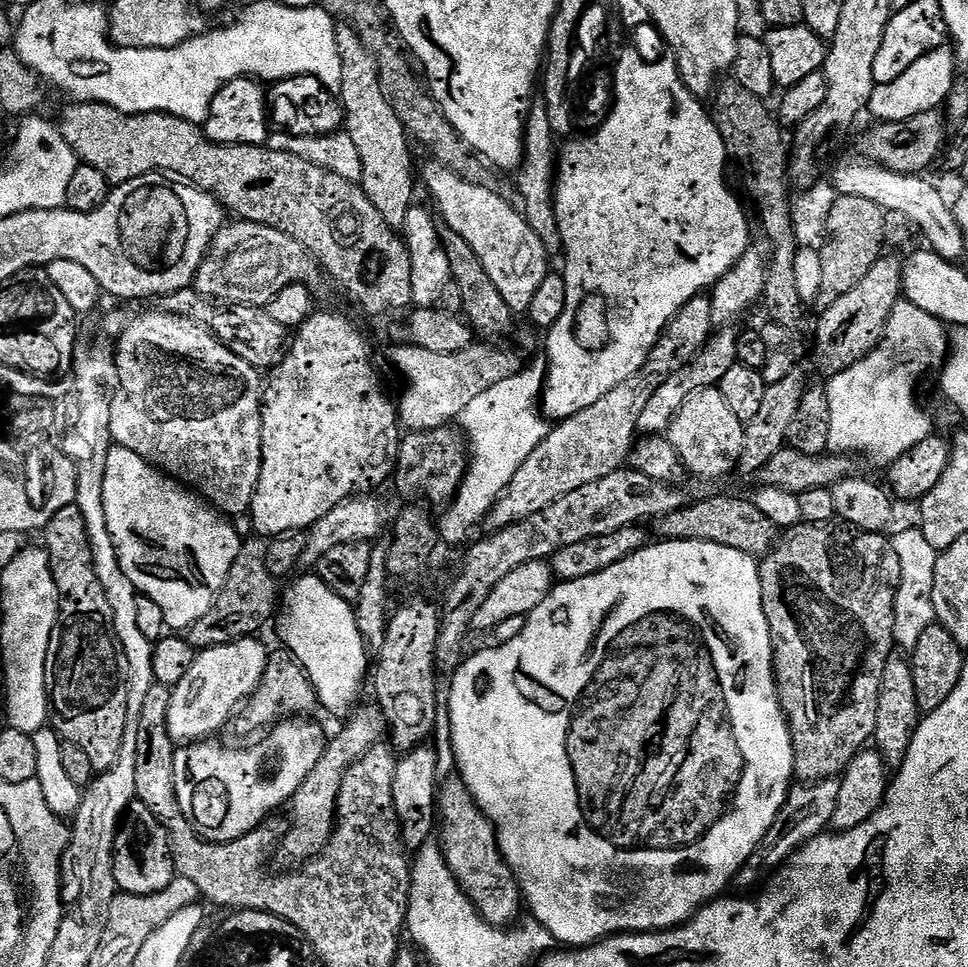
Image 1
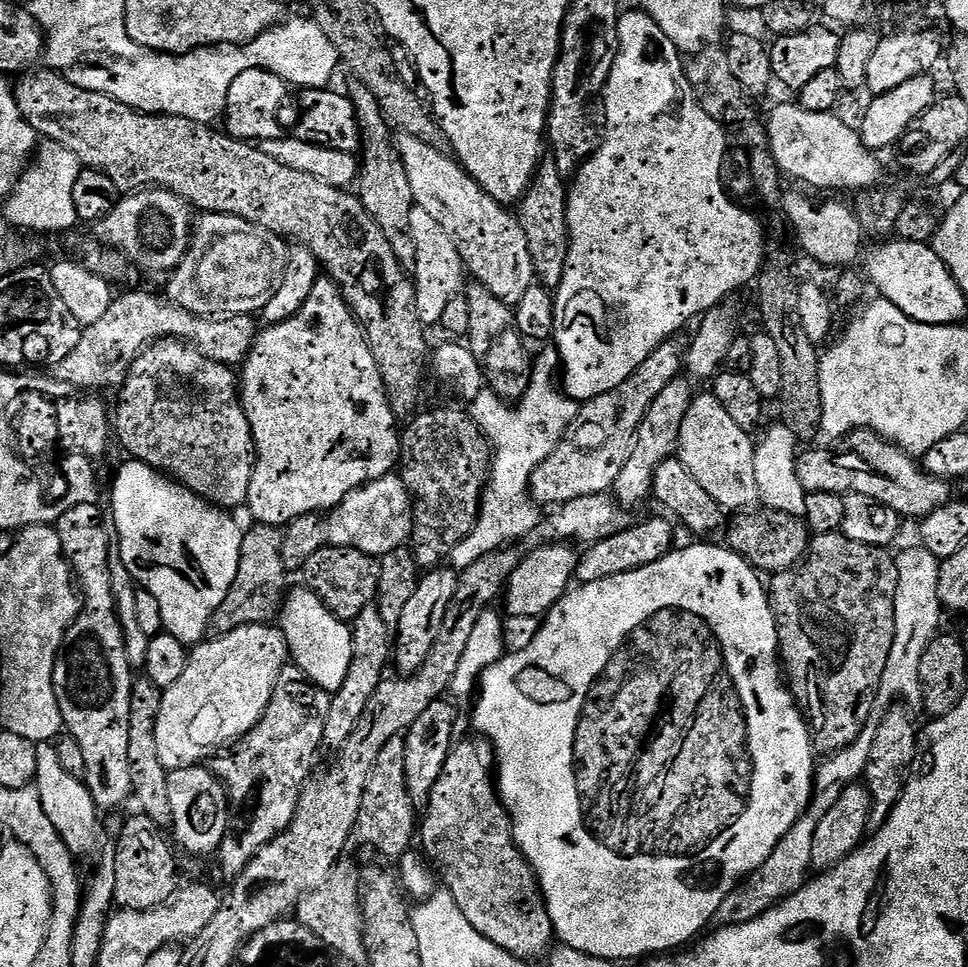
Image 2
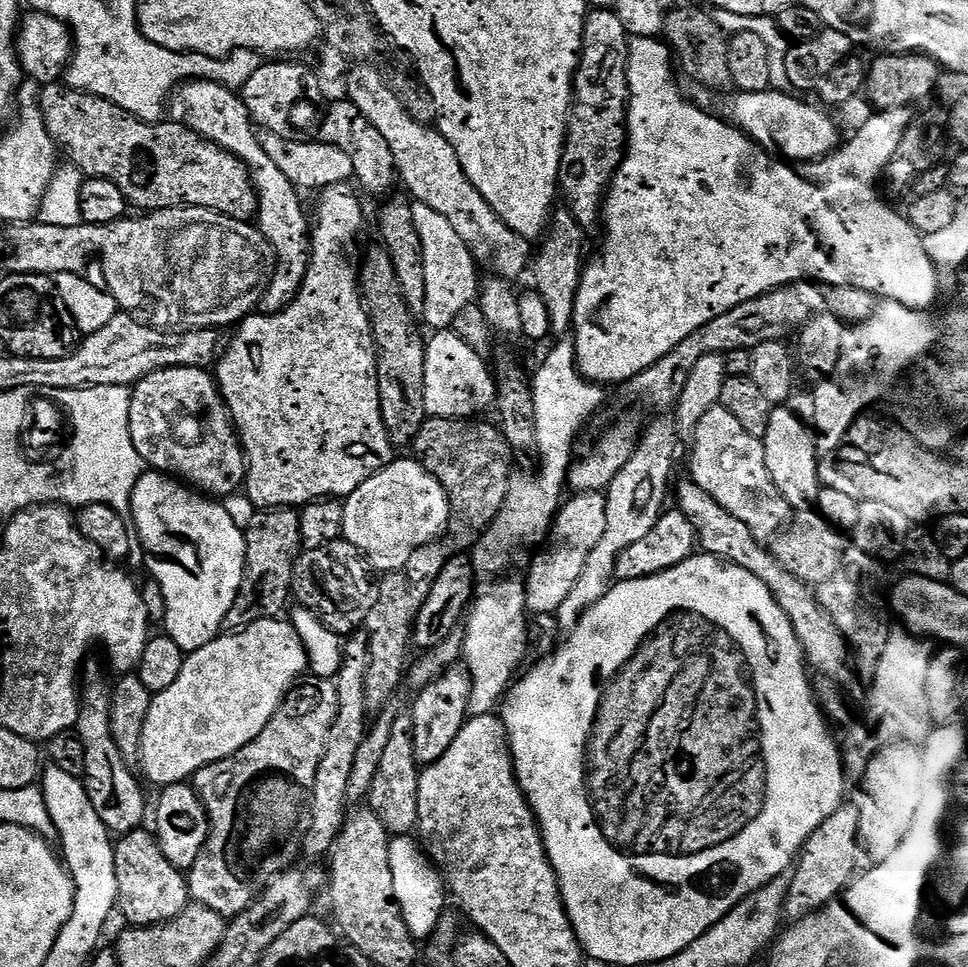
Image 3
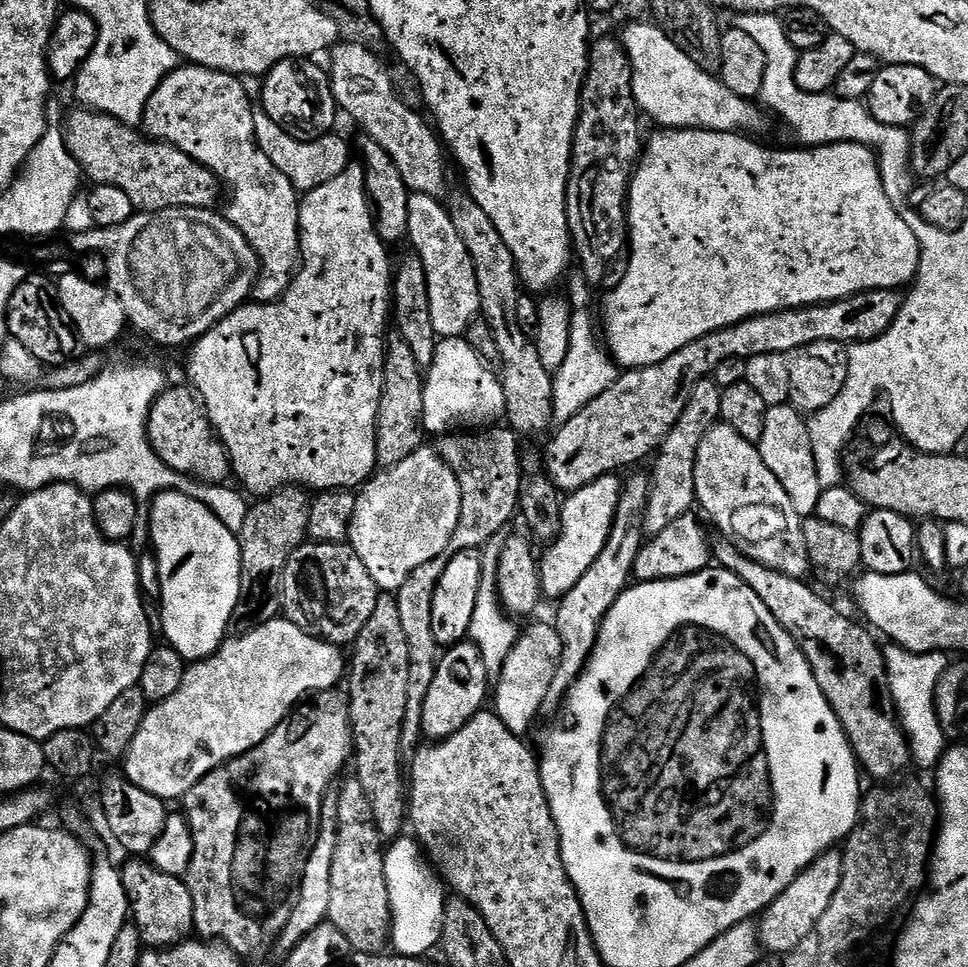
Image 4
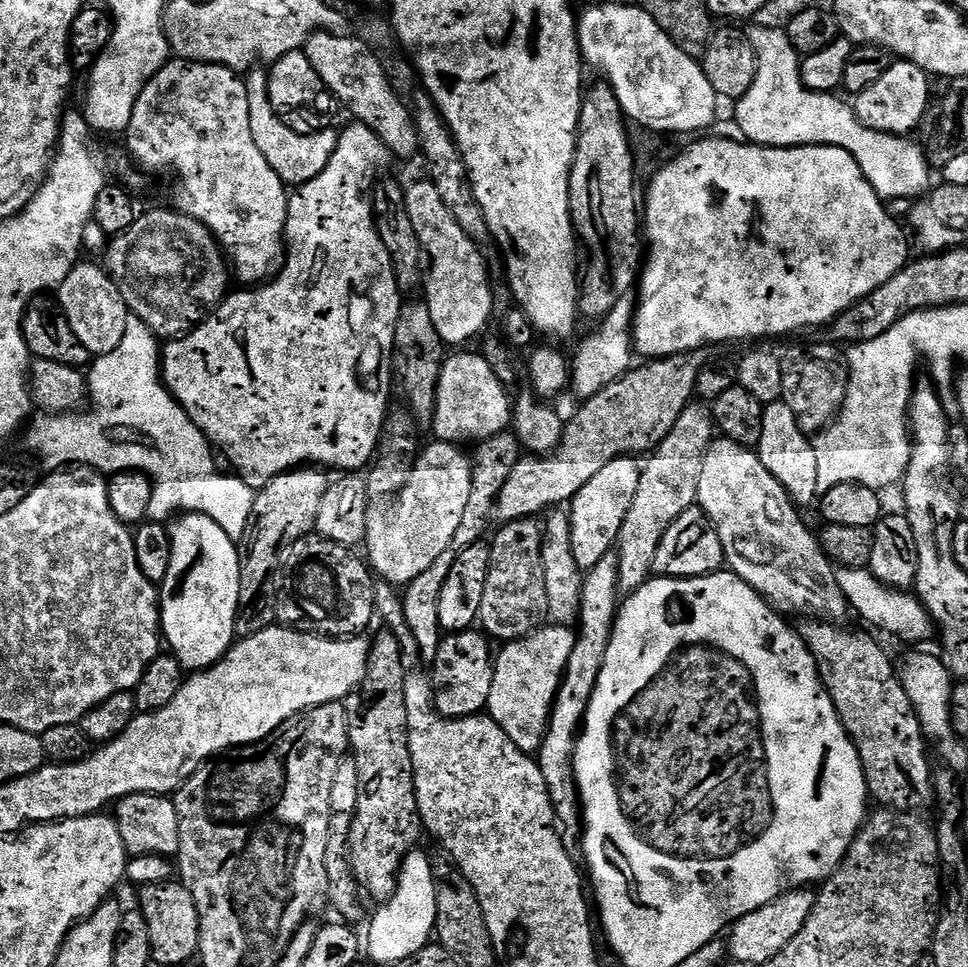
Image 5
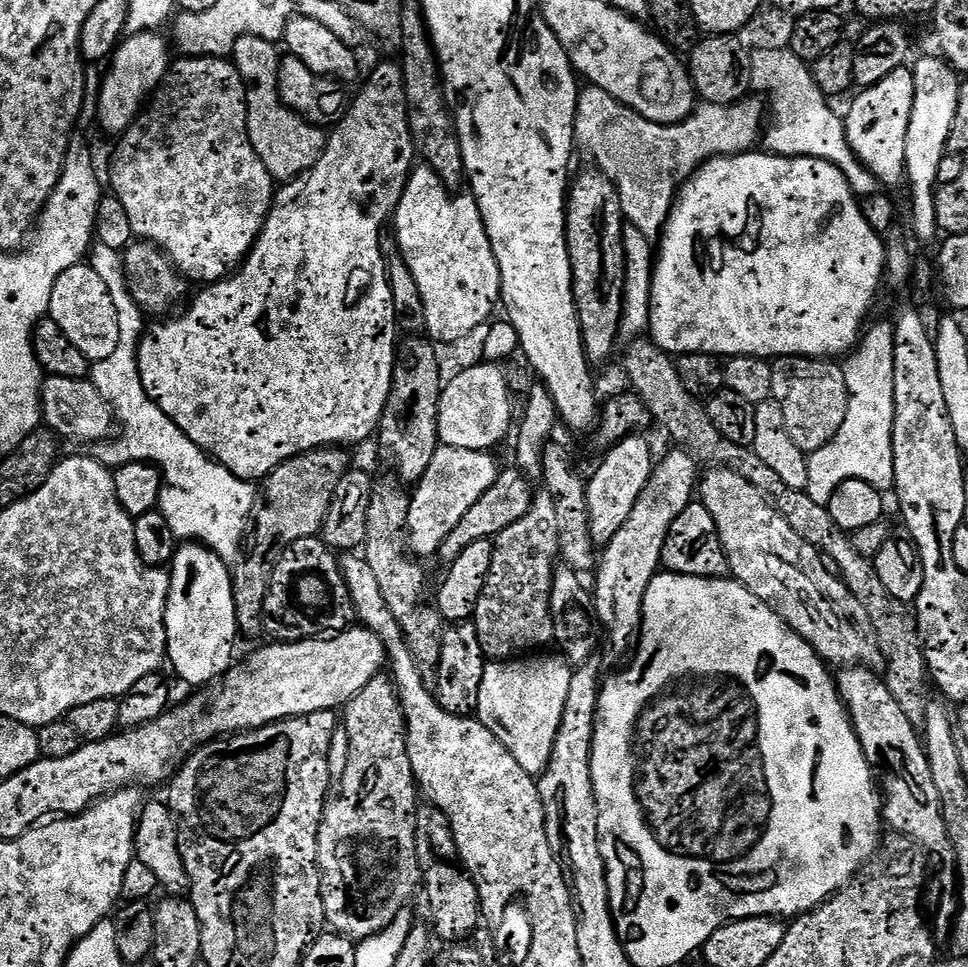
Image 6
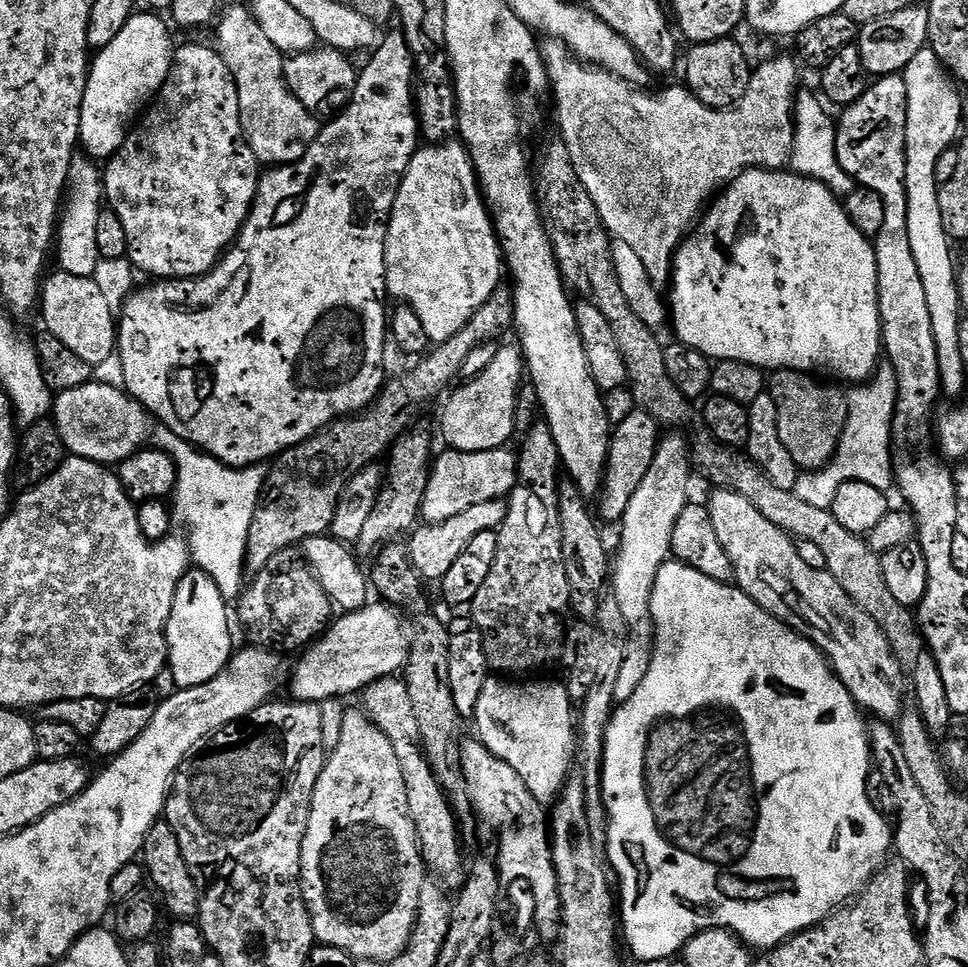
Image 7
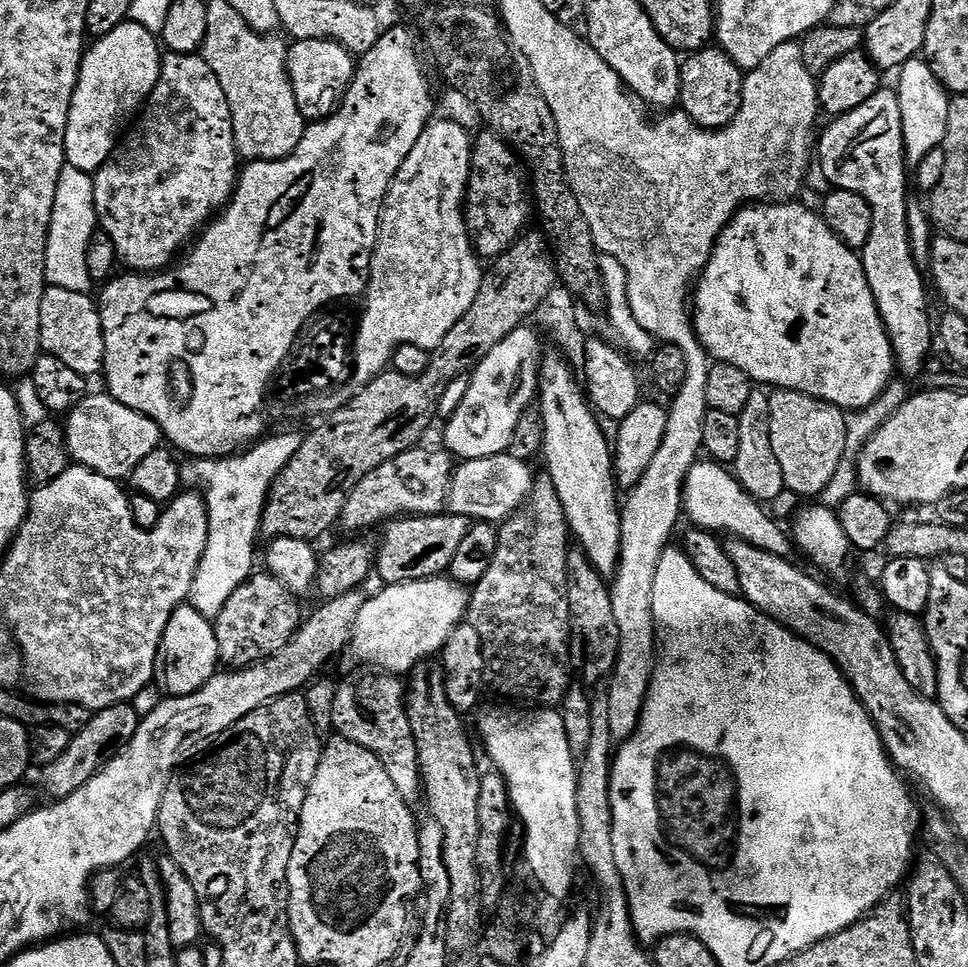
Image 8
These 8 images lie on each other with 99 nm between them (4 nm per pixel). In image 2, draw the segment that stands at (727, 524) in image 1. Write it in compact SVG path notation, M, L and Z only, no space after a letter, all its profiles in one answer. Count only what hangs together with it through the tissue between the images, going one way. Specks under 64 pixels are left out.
M748 510L733 520L736 521L728 528L727 547L761 573L785 572L796 567L808 555L810 529L799 516L771 510Z

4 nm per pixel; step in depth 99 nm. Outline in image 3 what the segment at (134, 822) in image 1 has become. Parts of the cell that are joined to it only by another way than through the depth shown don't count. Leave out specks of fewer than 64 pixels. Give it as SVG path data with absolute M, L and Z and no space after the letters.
M137 830L123 833L115 841L116 845L116 899L119 915L128 919L129 925L138 928L153 928L155 924L169 924L176 920L189 907L188 878L181 869L174 867L166 854L162 854L162 846L151 831Z

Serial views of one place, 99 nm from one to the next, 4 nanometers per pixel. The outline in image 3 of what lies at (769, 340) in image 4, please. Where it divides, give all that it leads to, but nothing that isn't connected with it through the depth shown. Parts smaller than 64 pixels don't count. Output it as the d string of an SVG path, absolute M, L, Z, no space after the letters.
M815 282L787 284L785 288L776 288L758 298L750 298L750 302L734 306L734 310L726 310L726 314L718 314L718 318L714 318L714 322L706 322L706 326L698 326L698 330L694 330L690 338L682 338L682 342L678 342L678 346L674 346L670 354L663 356L646 371L637 374L633 380L627 381L626 389L628 388L634 399L641 400L648 408L656 408L659 404L675 405L682 394L683 386L686 385L686 378L690 376L690 370L700 358L787 341L788 335L791 337L816 316L833 316L845 326L858 324L870 318L877 303L877 296L854 286Z

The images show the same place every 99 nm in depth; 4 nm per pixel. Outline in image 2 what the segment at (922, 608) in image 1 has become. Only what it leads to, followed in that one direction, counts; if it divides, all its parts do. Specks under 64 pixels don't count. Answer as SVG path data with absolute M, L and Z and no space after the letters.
M923 546L908 548L896 556L898 566L898 590L894 598L894 646L890 646L890 658L886 658L886 670L882 674L880 689L876 692L876 708L887 710L897 703L899 696L912 696L920 692L920 667L926 646L941 631L940 566L930 550Z

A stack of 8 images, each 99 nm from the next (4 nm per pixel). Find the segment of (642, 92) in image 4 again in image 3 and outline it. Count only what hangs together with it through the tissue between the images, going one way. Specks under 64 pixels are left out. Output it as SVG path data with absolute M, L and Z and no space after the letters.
M773 88L766 91L737 93L733 95L734 98L729 100L728 113L726 114L732 126L740 129L757 147L761 147L771 155L780 157L785 161L795 164L811 163L812 160L820 159L821 156L827 156L829 152L835 151L839 145L840 137L838 138L838 132L831 120L824 116L826 114L823 111L820 113L798 100L799 97L790 95L792 94Z

